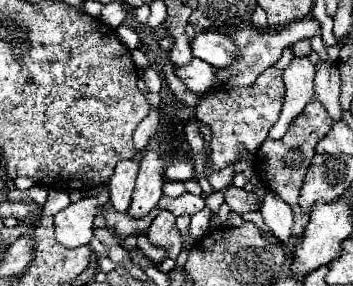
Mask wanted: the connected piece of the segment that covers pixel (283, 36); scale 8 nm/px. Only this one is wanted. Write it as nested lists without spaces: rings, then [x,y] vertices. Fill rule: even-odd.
[[[304,18],[302,22],[292,22],[290,26],[286,26],[286,30],[258,30],[258,28],[240,28],[240,30],[234,30],[232,34],[228,34],[232,38],[232,42],[236,44],[238,48],[238,58],[232,66],[228,68],[214,68],[214,74],[216,74],[216,84],[212,86],[210,92],[214,90],[226,90],[226,88],[242,88],[242,86],[252,86],[256,82],[256,78],[272,64],[276,64],[282,56],[282,50],[302,38],[312,38],[316,32],[318,32],[320,24],[314,20],[314,18]]]

